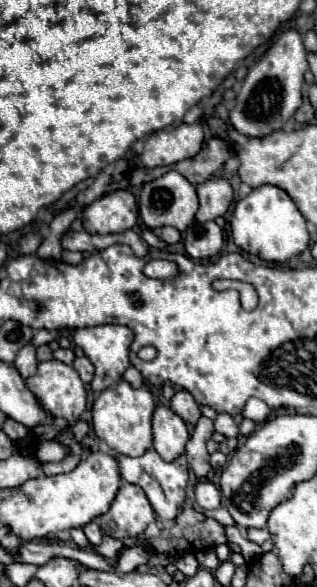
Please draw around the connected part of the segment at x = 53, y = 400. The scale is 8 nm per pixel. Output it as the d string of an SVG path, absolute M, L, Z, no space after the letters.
M62 361L38 363L38 373L28 377L28 389L40 399L52 417L64 417L74 425L86 409L86 389L74 367Z

